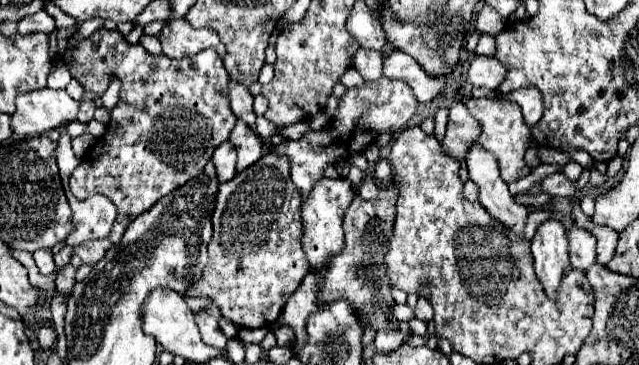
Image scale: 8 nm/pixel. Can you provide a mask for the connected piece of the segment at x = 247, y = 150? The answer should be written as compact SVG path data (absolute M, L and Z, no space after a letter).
M240 119L236 121L236 127L232 129L228 141L234 145L234 149L238 153L238 171L244 171L246 167L254 165L262 157L260 137Z

